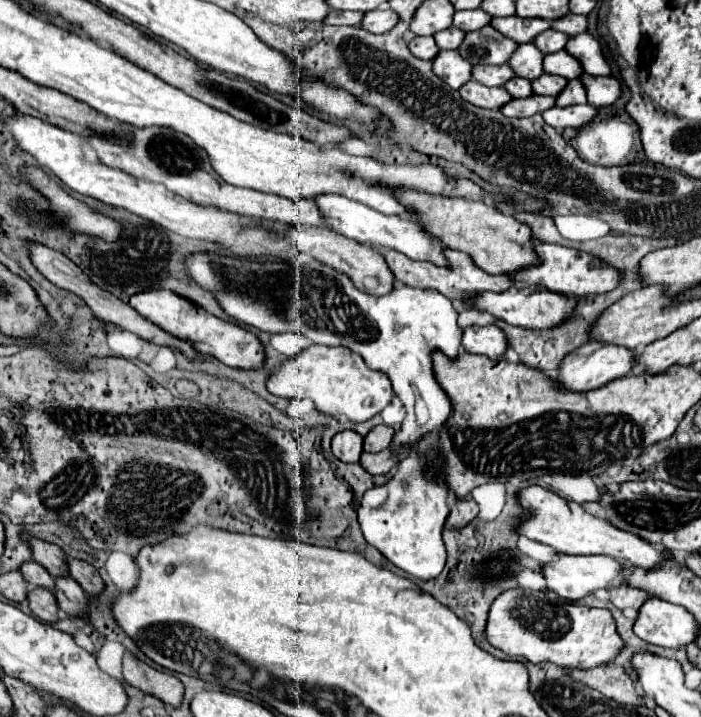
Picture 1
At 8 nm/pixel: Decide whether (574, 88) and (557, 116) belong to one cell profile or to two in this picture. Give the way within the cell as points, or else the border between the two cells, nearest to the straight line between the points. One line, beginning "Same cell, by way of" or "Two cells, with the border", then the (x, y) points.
Two cells, with the border (555, 104), (558, 107), (569, 107), (570, 105), (586, 104), (587, 102)

